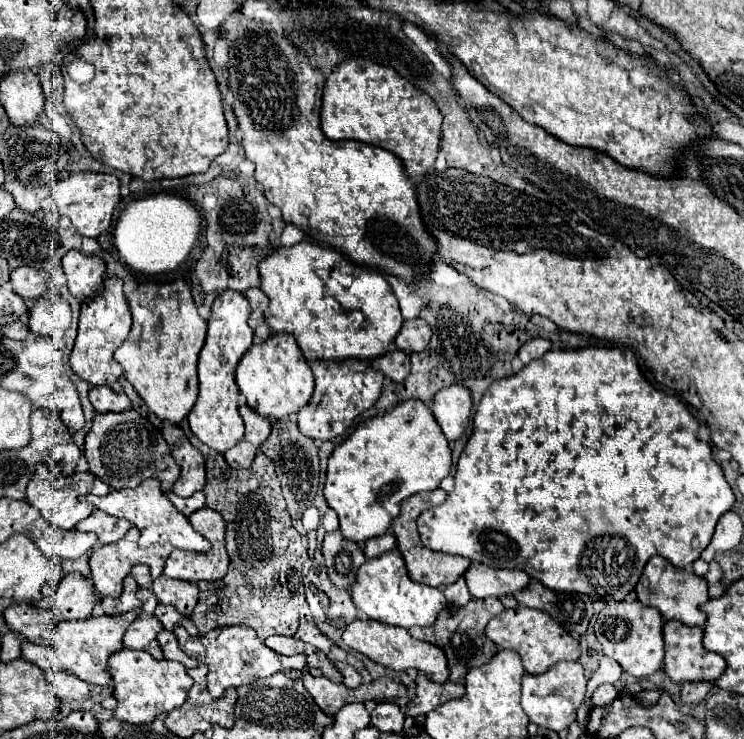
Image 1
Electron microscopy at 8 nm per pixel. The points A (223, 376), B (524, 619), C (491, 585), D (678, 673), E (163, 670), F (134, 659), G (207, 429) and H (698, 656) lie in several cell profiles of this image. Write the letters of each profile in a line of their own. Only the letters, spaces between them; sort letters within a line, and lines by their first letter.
A G
B
C
D H
E F

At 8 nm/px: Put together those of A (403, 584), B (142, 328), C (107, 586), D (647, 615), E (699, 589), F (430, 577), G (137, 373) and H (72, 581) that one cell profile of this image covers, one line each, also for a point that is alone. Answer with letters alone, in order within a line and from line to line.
A
B G
C
D
E
F
H

